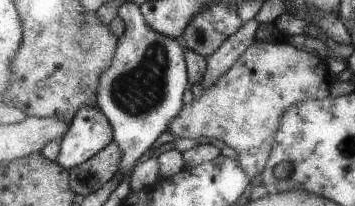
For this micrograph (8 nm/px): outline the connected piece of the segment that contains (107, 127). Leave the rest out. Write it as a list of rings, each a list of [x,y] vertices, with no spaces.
[[[84,105],[62,142],[58,162],[71,169],[98,154],[112,141],[112,123],[106,113],[99,106]]]

